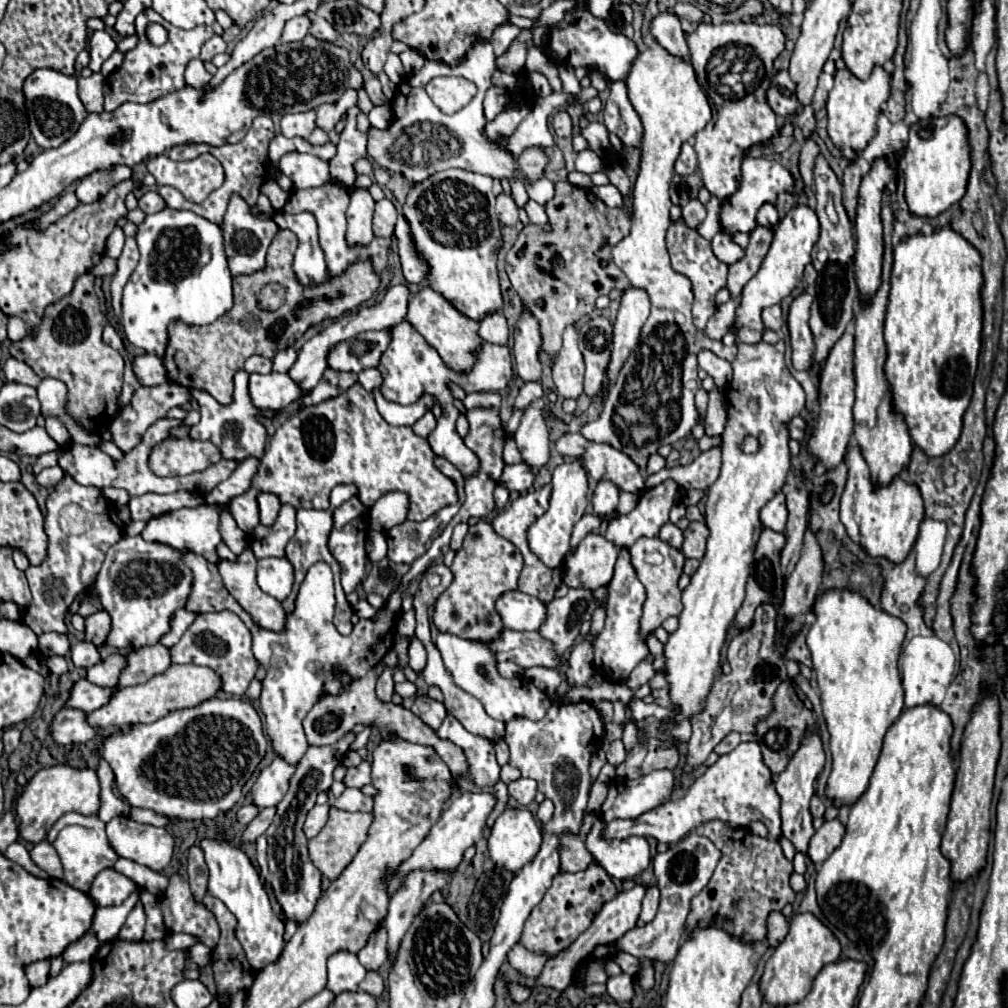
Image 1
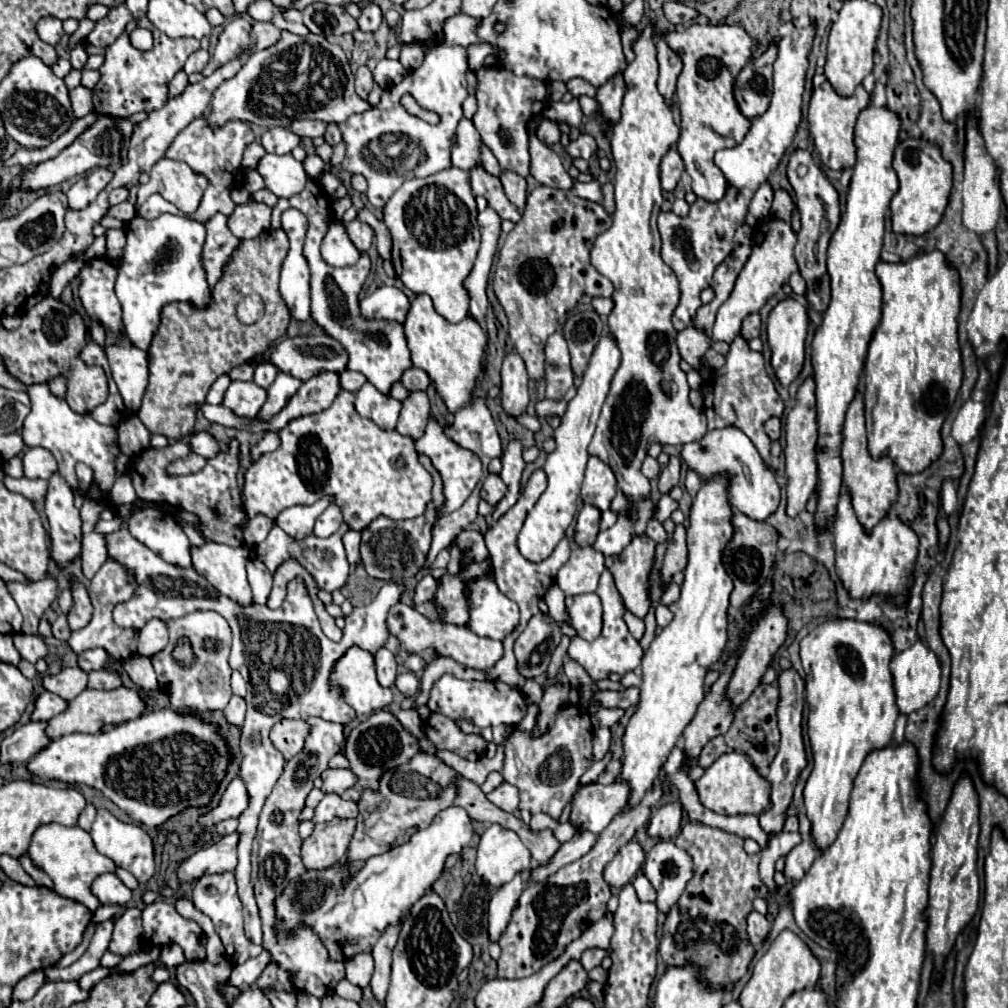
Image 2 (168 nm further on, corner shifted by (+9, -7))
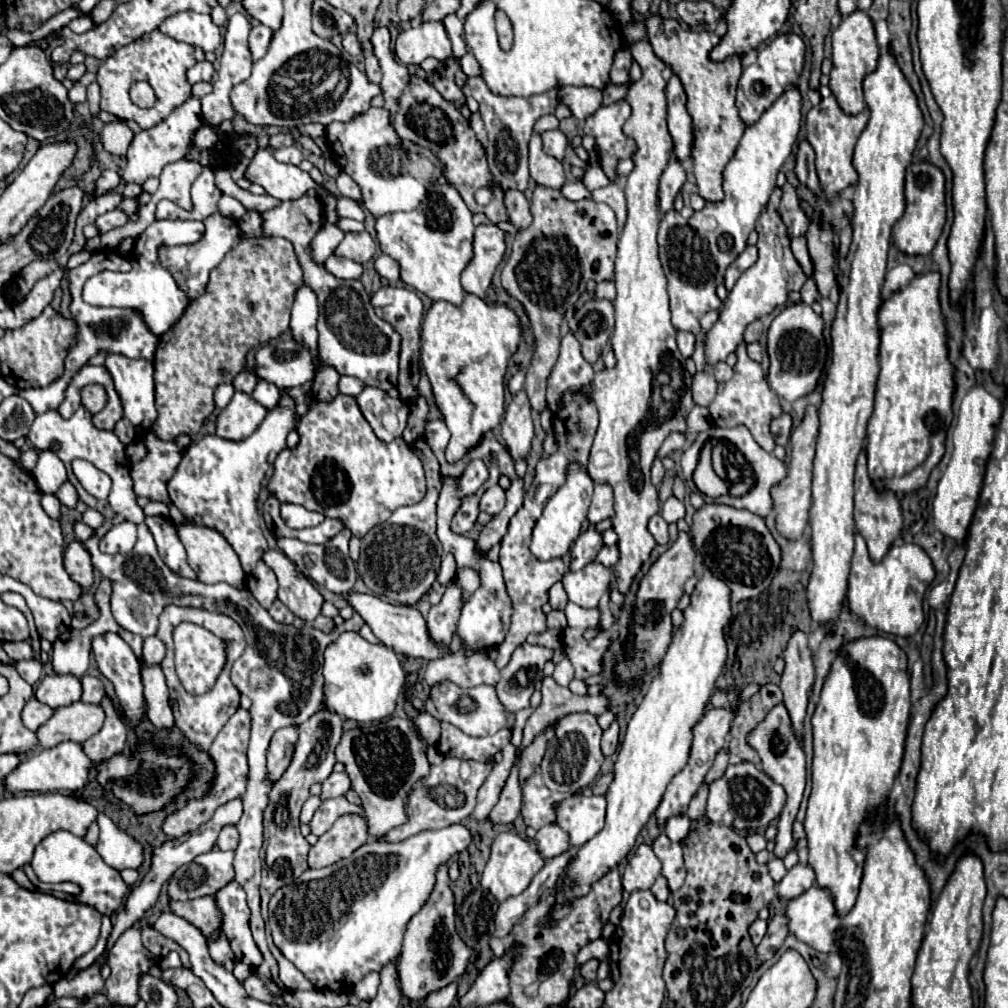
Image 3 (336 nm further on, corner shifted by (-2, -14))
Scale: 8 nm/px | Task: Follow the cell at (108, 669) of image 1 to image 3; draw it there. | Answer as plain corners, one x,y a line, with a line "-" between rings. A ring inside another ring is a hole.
51,674
45,676
39,684
39,688
35,690
35,698
51,708
61,708
61,706
69,706
71,702
81,700
83,694
83,686
81,680
71,676
71,674

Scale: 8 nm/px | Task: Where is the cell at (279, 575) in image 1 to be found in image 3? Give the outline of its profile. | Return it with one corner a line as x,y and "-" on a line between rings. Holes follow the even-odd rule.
259,562
255,570
249,574
247,588
255,596
255,600
263,604
263,608
271,608
271,604
277,600
279,586
275,580
275,572
271,572
271,568
265,562

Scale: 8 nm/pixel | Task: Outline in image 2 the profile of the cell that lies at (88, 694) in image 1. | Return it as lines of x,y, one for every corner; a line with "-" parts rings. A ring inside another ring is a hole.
44,691
42,695
36,697
34,701
34,711
30,715
32,721
48,721
52,717
56,717
58,713
62,713
66,709
66,701
54,693

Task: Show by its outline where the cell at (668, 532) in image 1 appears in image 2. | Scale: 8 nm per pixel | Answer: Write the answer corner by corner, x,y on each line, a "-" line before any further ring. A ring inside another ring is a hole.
652,517
652,519
648,521
648,525
646,525
646,535
648,535
650,539
654,539
656,543
664,543
664,541
668,539
662,523
660,523
656,517

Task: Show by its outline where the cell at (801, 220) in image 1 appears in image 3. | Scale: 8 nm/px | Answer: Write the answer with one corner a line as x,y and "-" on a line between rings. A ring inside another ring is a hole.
775,188
771,198
769,198
769,204
765,208
765,212
759,216
757,220
757,234
759,234
759,242
757,242
757,248
759,248
759,260
741,274
741,278
737,280
737,284
733,286
733,290
729,292
727,300
723,302
723,310
721,310
721,316
719,320
715,322
715,326
709,330
707,334
707,342
705,342
705,358
709,364
715,364
715,362
721,362
725,360
731,352
737,350
739,344
743,344
743,332
745,328
753,322
753,320
759,320
763,316
767,316
769,312
773,312
779,304
785,304
787,302
787,294
791,290
801,290
801,286
807,282
807,274
803,272
801,264
795,260
791,248
789,248
789,234
787,234
787,228
777,212
777,206
779,206
779,196
781,196
781,190

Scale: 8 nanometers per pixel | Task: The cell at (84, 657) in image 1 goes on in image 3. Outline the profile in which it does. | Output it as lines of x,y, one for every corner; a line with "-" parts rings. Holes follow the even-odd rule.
103,634
99,638
93,640
93,654
97,660
97,668
99,672
115,686
115,692
119,696
119,702
125,710
125,716
129,718
129,724
135,728
139,724
139,718
143,716
145,710
145,700
143,700
143,684
141,684
141,662
135,658
135,654
131,652
131,648
123,642
121,636
115,634

